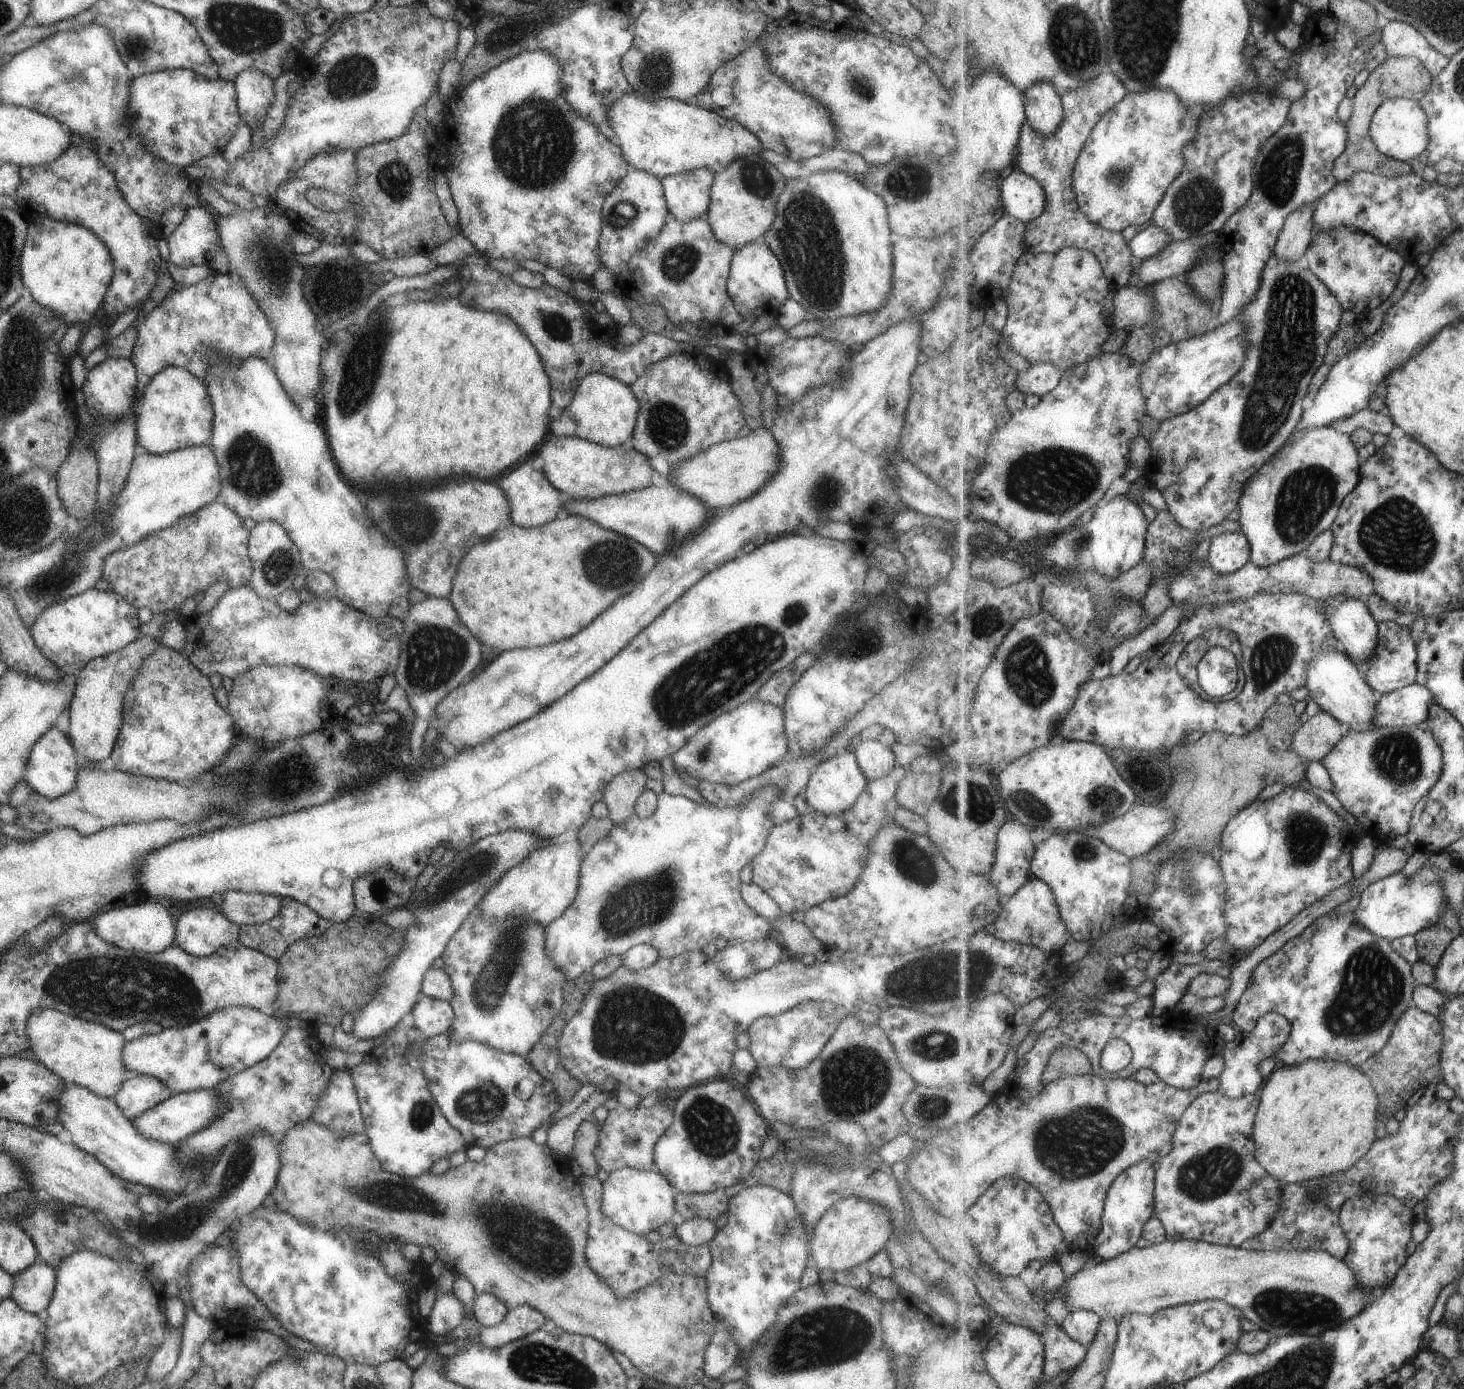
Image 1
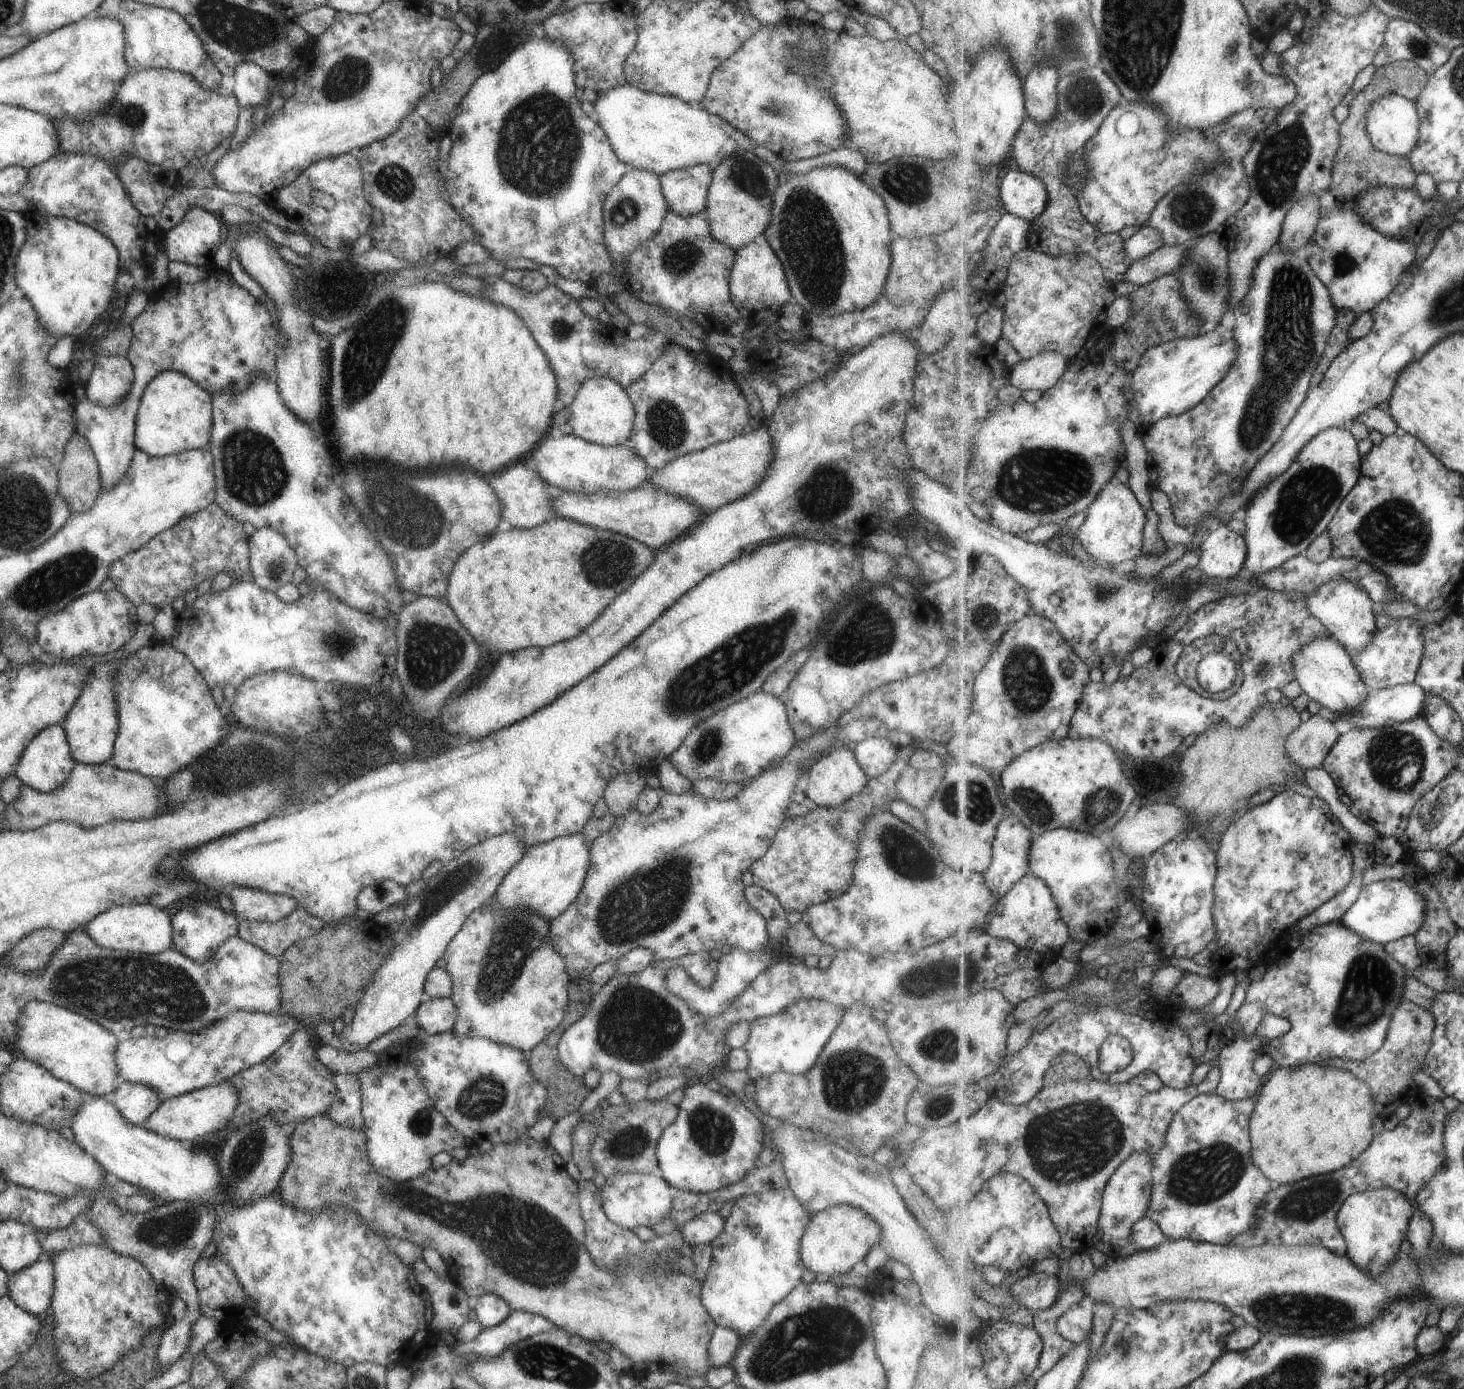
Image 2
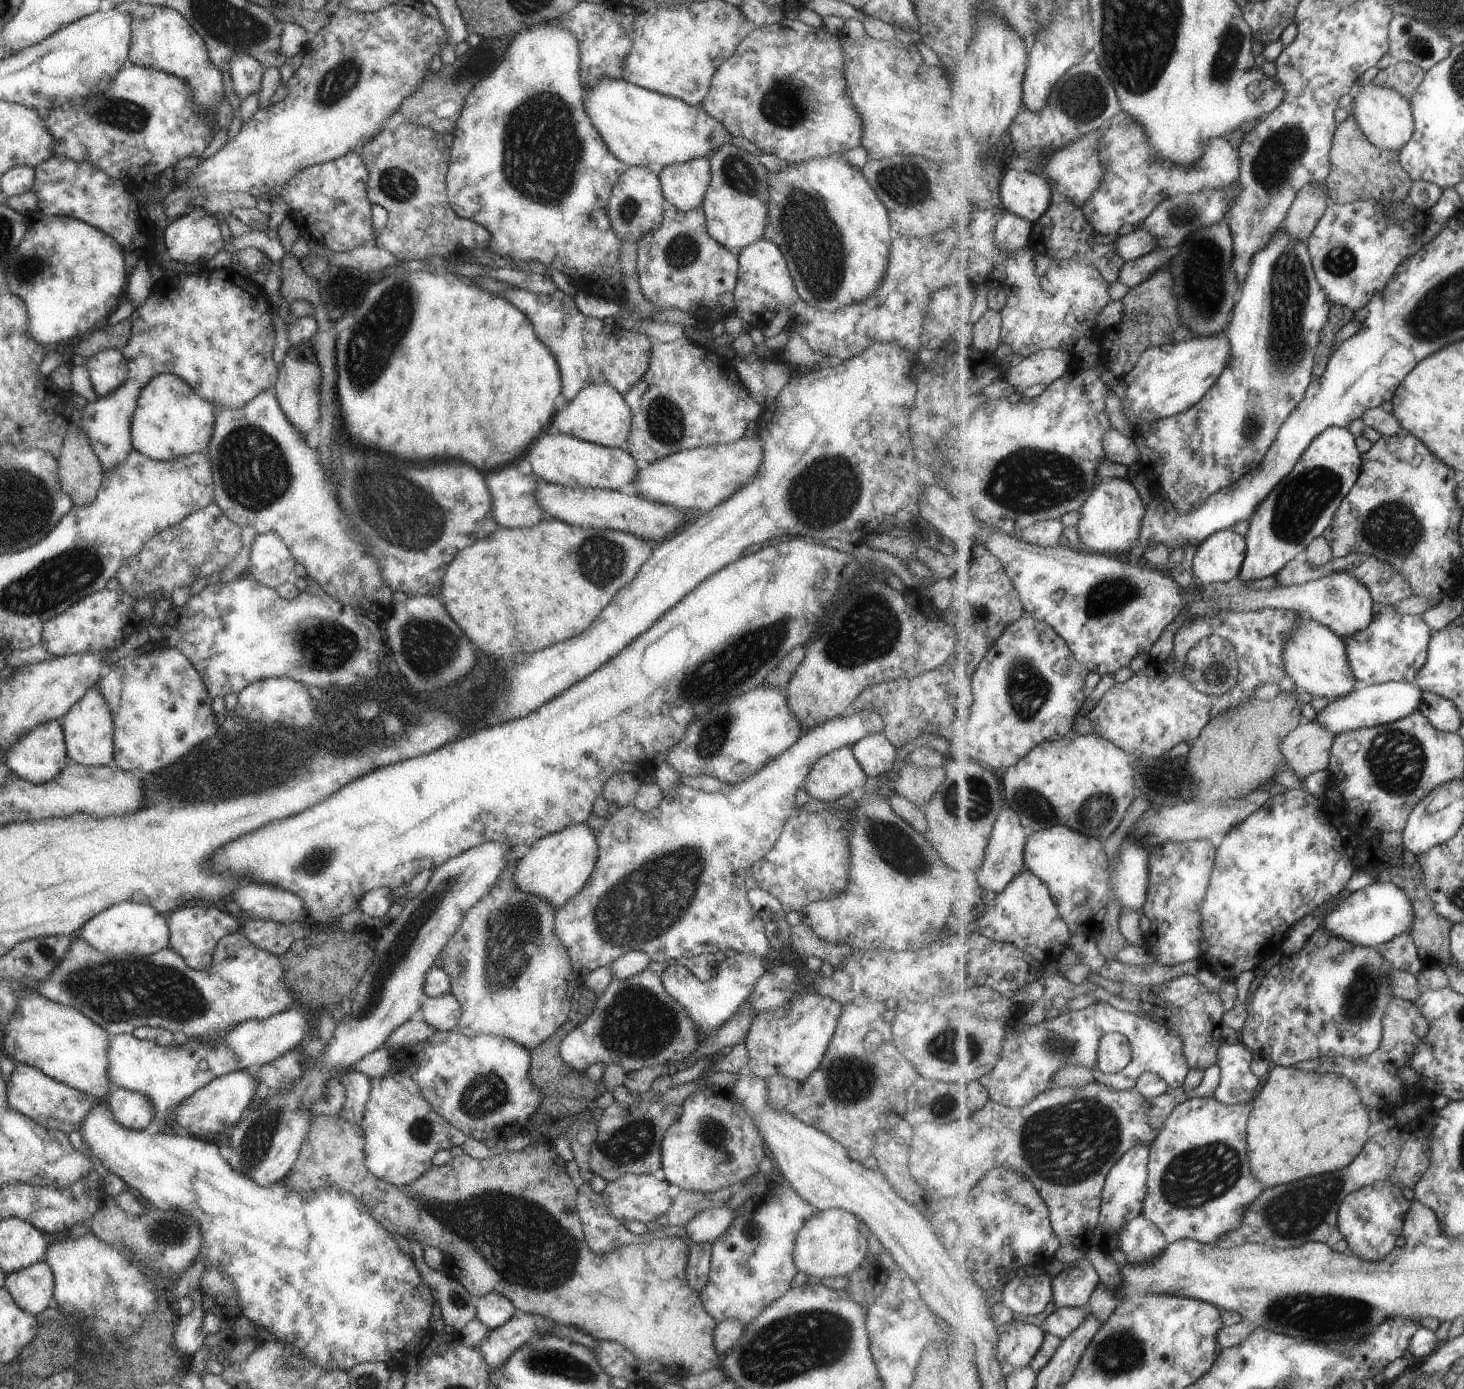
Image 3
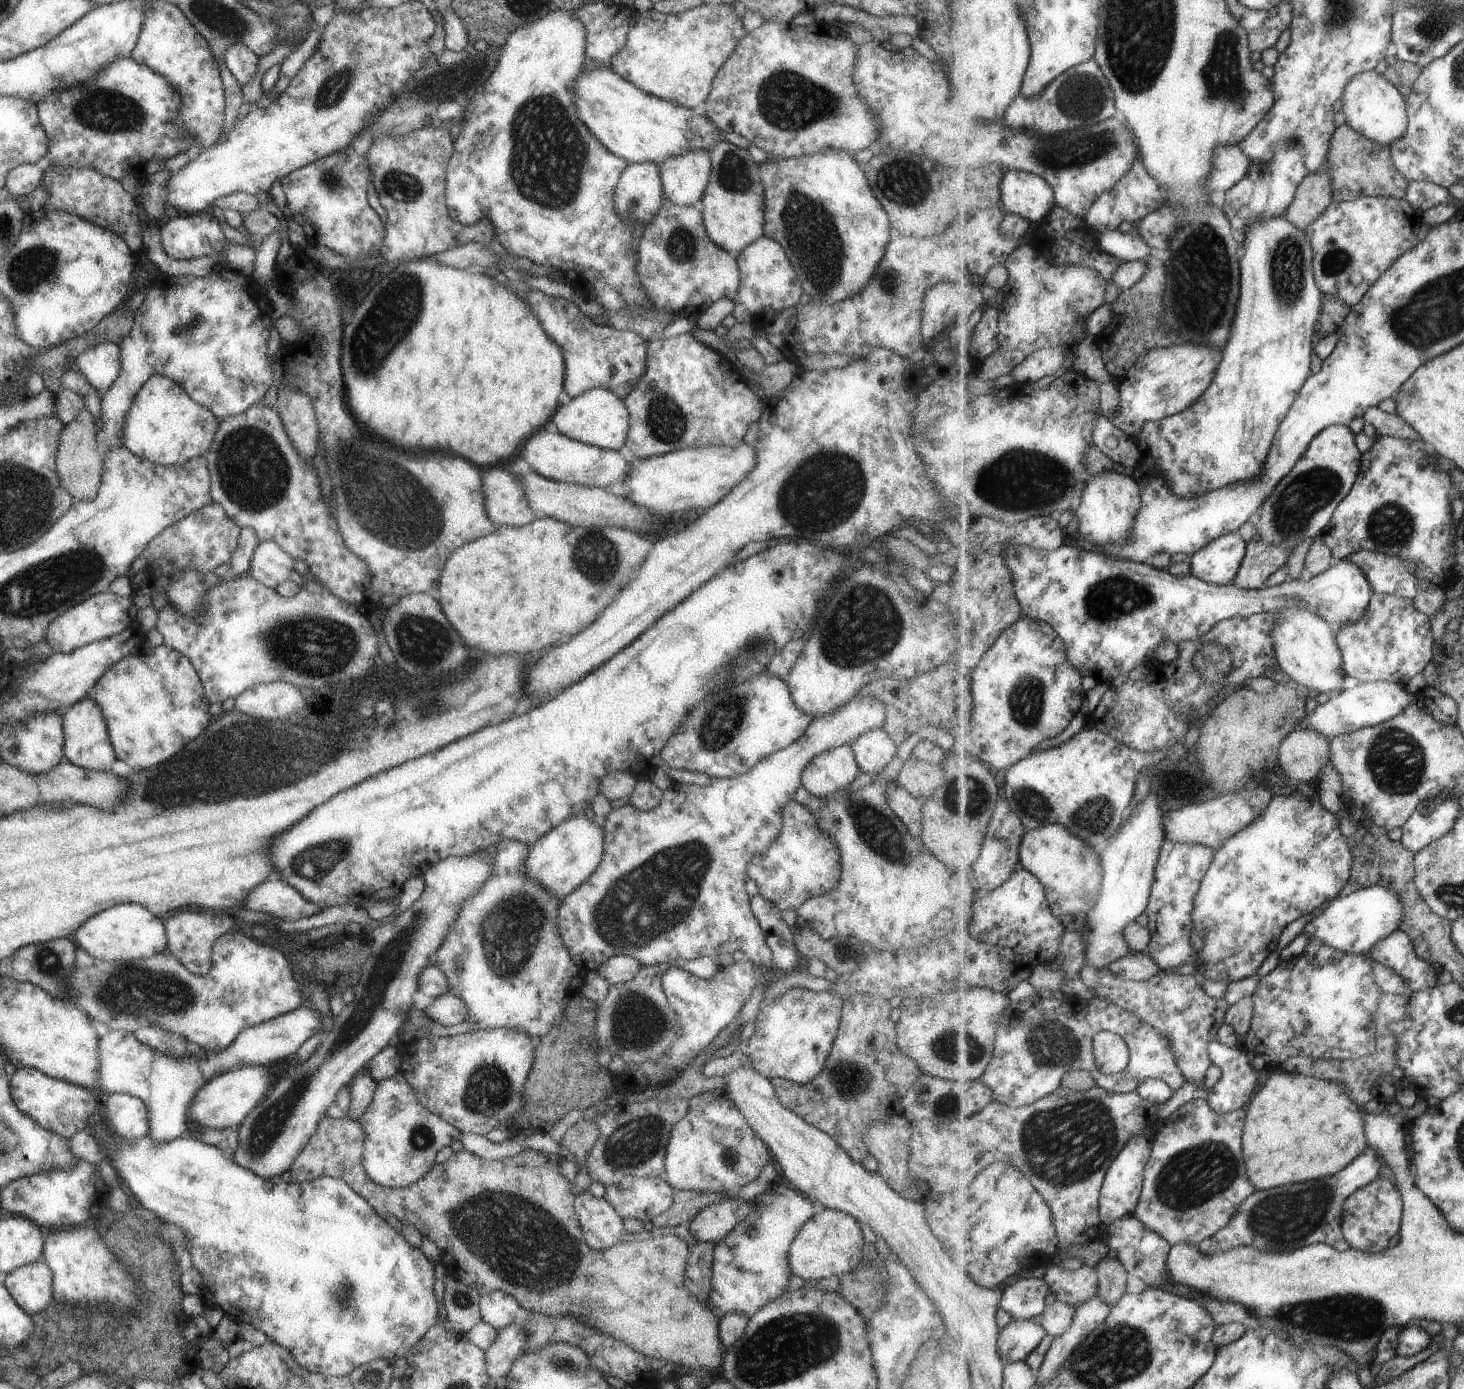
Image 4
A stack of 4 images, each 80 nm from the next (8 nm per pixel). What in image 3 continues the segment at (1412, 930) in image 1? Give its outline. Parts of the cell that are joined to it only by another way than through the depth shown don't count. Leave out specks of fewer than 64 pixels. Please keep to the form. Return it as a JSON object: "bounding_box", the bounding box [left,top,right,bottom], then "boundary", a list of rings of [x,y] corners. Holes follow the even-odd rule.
{"bounding_box":[1323,881,1415,948],"boundary":[[[1375,881],[1341,900],[1328,915],[1323,928],[1360,947],[1379,948],[1402,934],[1410,934],[1415,926],[1414,900],[1407,891],[1394,882]]]}

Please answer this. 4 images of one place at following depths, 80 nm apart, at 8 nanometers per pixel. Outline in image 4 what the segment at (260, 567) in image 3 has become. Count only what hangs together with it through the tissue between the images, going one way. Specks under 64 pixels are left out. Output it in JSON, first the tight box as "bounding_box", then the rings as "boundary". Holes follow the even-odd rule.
{"bounding_box":[247,540,294,589],"boundary":[[[274,540],[258,541],[252,552],[247,576],[274,589],[288,578],[294,560]]]}

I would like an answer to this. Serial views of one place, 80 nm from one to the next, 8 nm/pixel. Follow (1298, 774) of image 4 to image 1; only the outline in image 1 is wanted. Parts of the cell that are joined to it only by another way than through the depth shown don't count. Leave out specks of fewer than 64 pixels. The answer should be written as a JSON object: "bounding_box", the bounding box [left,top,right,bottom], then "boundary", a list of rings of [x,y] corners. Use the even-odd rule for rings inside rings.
{"bounding_box":[1293,710,1345,762],"boundary":[[[1319,710],[1295,732],[1293,748],[1307,762],[1322,761],[1345,736],[1340,720],[1330,712]]]}

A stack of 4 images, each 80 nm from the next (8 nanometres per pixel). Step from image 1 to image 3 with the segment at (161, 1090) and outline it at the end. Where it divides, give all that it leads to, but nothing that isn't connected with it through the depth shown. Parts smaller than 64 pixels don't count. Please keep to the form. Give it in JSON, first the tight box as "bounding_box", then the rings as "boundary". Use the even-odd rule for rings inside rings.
{"bounding_box":[107,1087,154,1130],"boundary":[[[123,1087],[112,1088],[107,1096],[108,1110],[122,1127],[143,1130],[153,1118],[154,1110],[149,1099],[140,1092]]]}

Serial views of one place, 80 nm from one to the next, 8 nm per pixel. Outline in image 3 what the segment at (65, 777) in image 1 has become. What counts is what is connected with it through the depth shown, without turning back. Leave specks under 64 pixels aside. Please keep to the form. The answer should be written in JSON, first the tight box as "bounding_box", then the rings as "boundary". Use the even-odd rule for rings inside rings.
{"bounding_box":[2,721,67,784],"boundary":[[[49,721],[34,726],[4,752],[2,761],[13,775],[24,781],[39,784],[53,780],[67,764],[60,721]]]}

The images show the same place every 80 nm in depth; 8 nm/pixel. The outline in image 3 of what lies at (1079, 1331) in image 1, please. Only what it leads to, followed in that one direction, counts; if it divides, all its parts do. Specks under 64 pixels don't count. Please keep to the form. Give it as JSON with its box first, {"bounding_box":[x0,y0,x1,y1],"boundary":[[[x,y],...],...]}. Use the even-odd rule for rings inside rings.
{"bounding_box":[1041,1307,1089,1340],"boundary":[[[1063,1307],[1047,1316],[1041,1327],[1065,1340],[1087,1320],[1089,1314],[1085,1307]]]}

